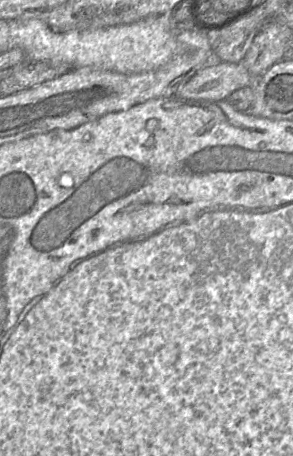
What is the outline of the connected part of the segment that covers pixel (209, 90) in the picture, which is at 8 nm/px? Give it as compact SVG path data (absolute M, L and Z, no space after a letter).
M219 62L198 70L188 81L179 85L174 97L221 101L241 88L252 86L255 81L242 63Z

